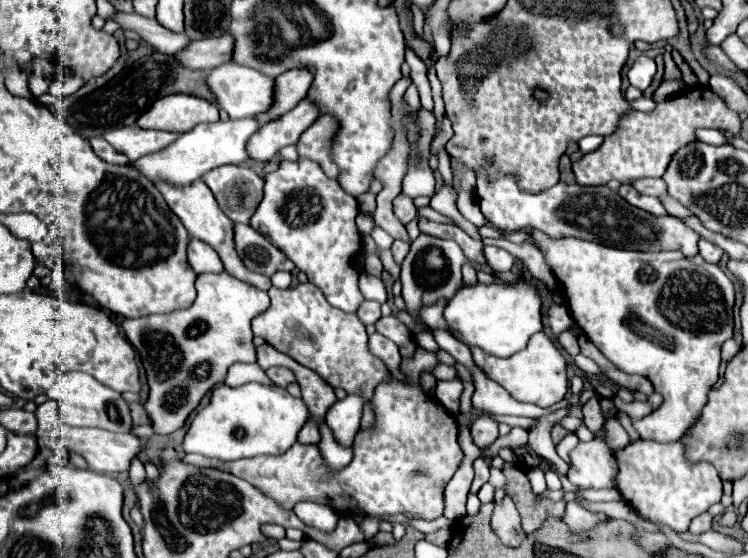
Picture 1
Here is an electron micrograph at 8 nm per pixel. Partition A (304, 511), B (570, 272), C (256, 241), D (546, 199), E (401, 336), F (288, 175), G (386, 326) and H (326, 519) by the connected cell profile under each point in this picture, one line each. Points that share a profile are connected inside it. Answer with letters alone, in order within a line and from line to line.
A H
B
C
D
E G
F

